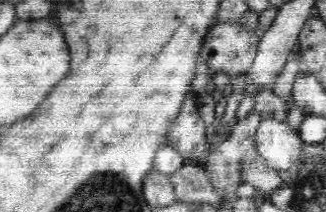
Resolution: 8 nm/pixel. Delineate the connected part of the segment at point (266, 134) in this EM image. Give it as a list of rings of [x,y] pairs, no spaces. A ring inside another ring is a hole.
[[[261,116],[254,143],[258,154],[271,169],[288,170],[298,166],[304,157],[300,134],[287,124],[287,120]]]

